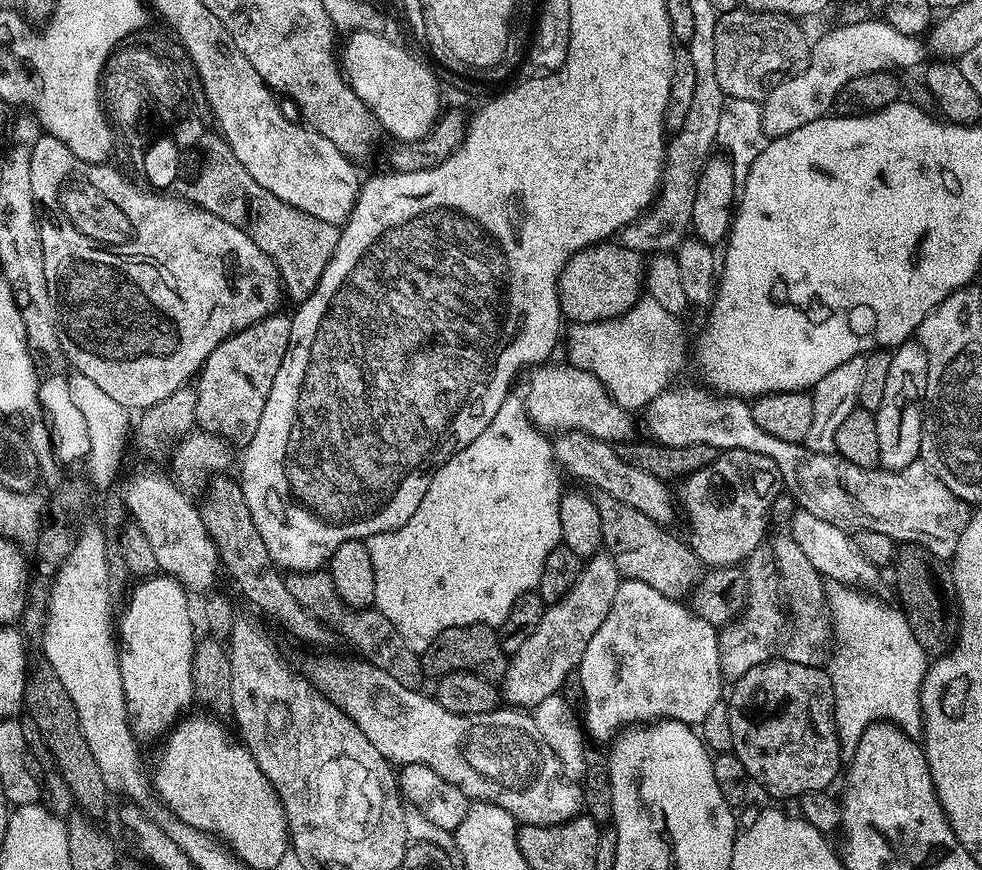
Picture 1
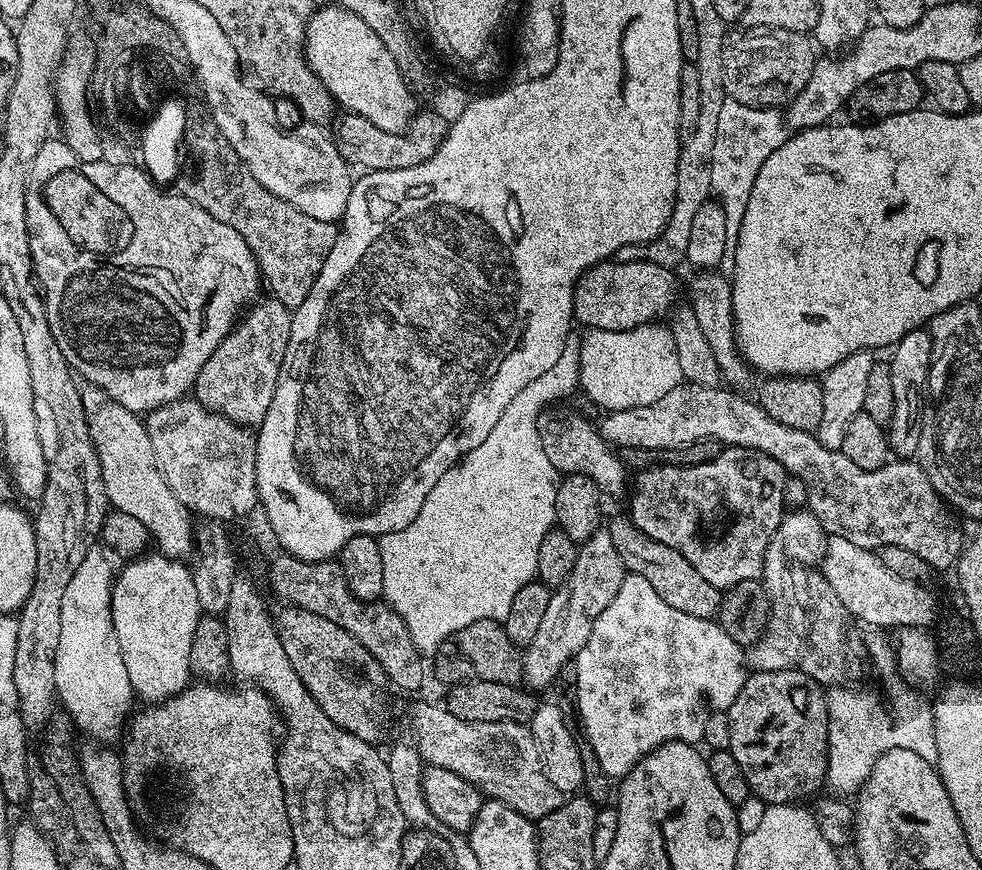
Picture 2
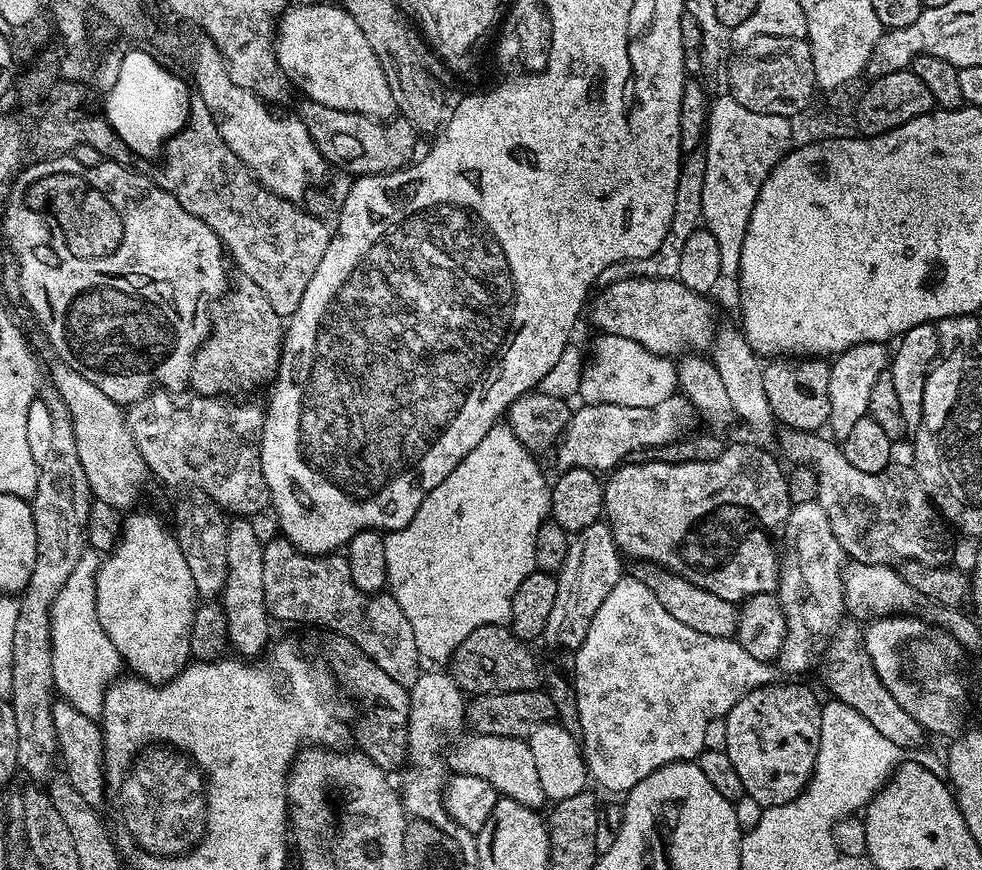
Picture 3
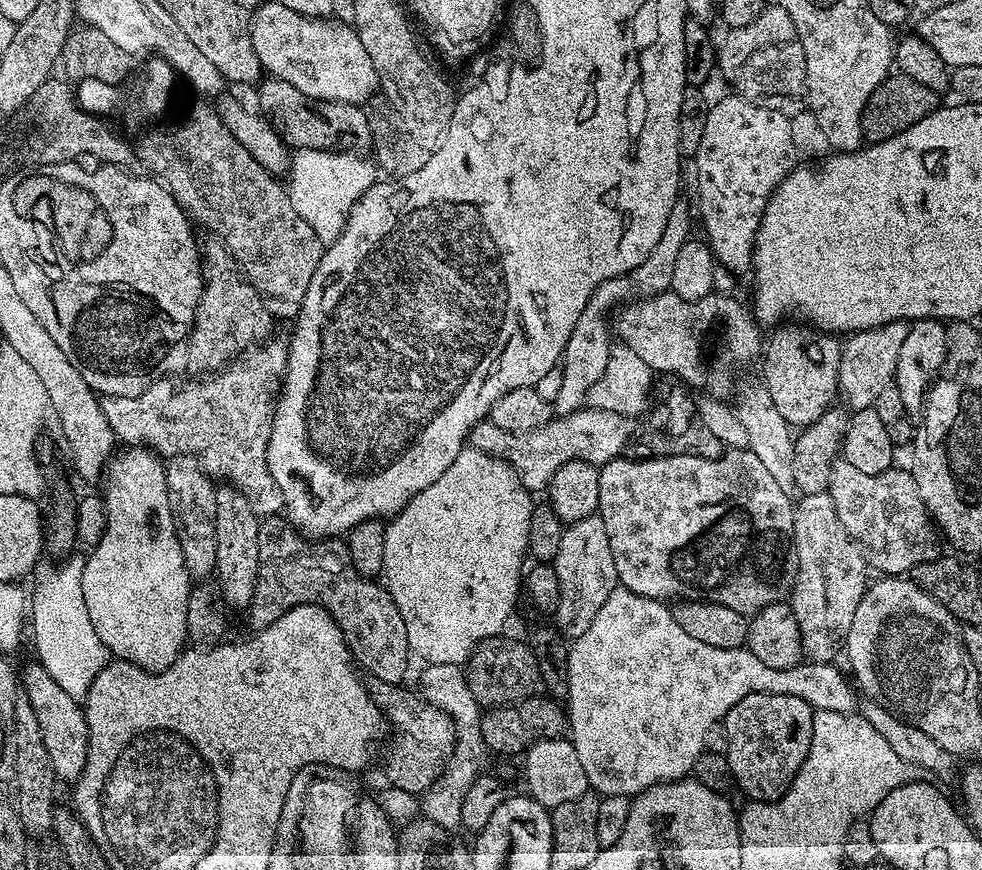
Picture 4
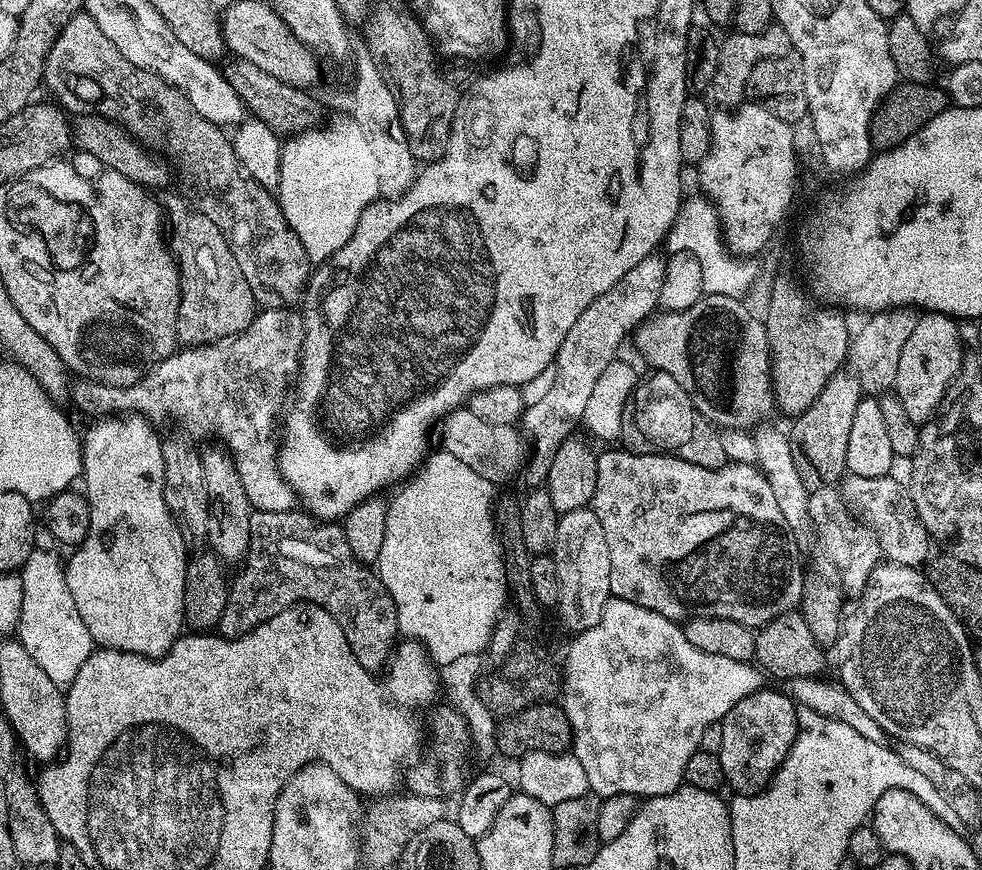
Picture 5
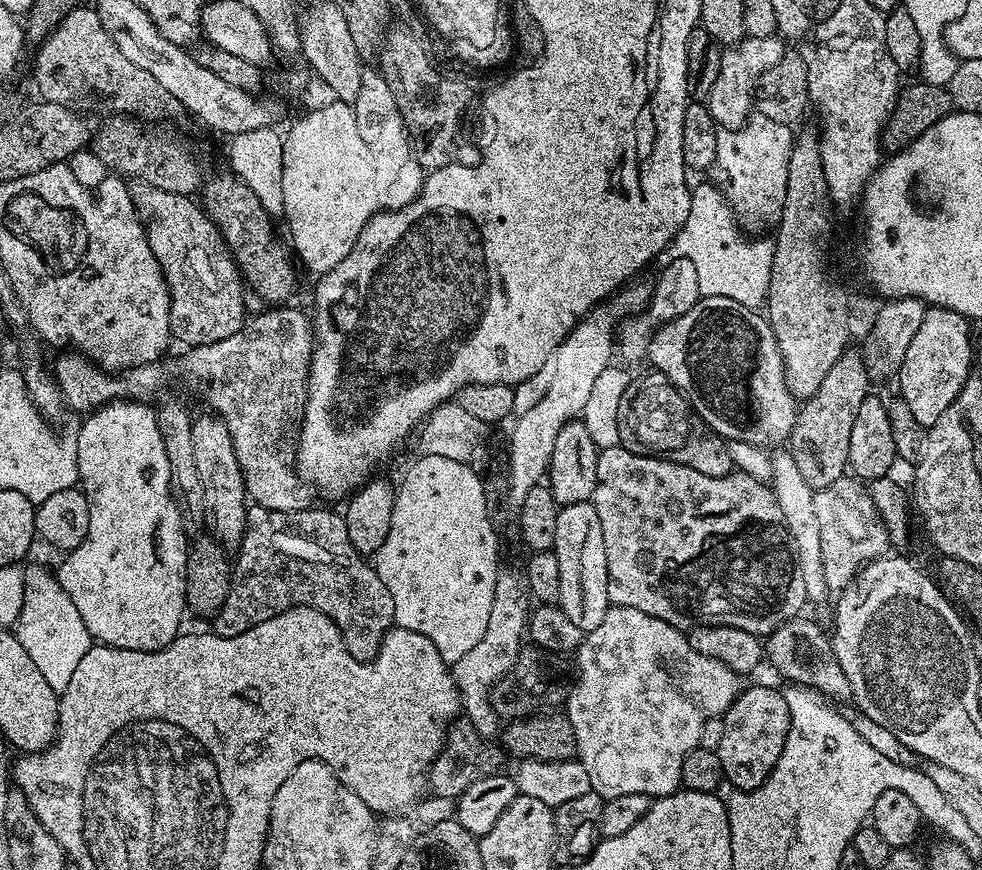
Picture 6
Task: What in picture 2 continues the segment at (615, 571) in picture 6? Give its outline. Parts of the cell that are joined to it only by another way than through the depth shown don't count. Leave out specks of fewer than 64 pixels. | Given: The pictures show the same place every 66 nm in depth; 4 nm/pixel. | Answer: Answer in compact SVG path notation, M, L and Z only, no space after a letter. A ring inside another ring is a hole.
M725 447L710 462L701 464L665 464L663 462L635 473L627 497L626 515L632 524L654 542L662 542L682 554L710 586L721 590L737 588L747 580L760 580L764 571L764 551L786 518L783 488L784 467L765 452L753 448Z

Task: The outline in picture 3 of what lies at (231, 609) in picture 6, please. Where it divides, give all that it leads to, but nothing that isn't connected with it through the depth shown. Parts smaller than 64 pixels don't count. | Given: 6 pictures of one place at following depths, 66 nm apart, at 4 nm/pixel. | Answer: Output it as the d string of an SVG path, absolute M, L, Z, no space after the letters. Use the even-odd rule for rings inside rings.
M283 538L267 541L262 554L262 586L268 615L273 621L305 620L329 628L329 633L350 638L362 654L378 662L404 688L411 689L420 677L422 657L418 642L414 642L414 629L406 614L402 614L402 606L387 591L358 590L354 578L350 578L347 555L311 556Z

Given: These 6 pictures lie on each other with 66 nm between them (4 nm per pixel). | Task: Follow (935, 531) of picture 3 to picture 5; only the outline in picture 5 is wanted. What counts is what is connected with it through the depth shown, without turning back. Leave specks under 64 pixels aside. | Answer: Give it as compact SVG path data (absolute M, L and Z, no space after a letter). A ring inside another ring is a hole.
M851 474L843 477L838 491L844 497L847 511L869 532L876 535L880 551L885 561L893 564L920 566L929 559L930 537L926 526L918 518L911 495L889 474L882 478L862 478Z

